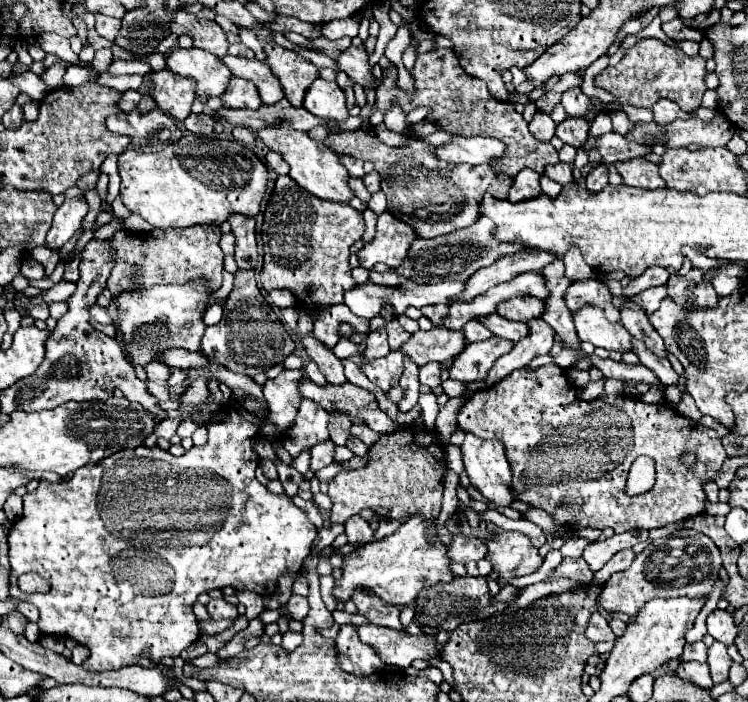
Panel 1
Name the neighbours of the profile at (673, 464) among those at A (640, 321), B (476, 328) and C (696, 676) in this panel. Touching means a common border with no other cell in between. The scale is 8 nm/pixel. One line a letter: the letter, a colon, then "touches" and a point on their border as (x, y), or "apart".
A: apart
B: apart
C: apart

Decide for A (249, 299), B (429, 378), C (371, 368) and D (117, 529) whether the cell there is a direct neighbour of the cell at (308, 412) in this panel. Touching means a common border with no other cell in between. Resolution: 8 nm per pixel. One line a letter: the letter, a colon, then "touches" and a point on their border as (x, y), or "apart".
A: apart
B: apart
C: apart
D: touches (294, 419)

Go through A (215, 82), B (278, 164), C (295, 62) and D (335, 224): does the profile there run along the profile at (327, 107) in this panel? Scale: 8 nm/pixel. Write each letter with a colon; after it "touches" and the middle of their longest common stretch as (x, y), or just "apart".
A: apart
B: apart
C: touches (307, 88)
D: apart

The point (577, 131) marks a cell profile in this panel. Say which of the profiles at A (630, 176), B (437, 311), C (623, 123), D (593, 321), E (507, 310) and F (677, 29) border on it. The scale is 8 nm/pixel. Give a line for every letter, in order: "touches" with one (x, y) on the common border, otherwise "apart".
A: apart
B: apart
C: apart
D: apart
E: apart
F: apart

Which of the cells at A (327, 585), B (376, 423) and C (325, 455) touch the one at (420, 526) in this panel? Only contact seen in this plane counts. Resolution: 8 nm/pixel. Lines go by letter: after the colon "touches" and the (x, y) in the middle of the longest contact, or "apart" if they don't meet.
A: touches (332, 590)
B: apart
C: apart

